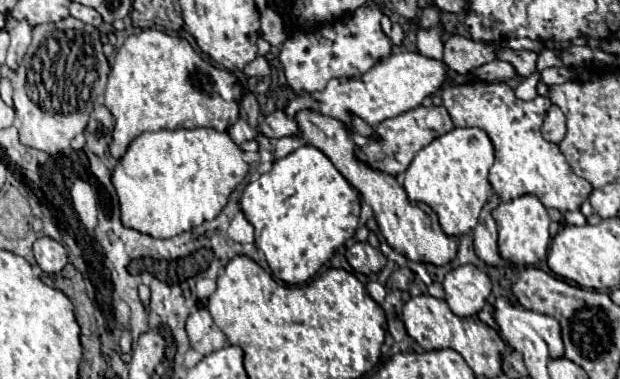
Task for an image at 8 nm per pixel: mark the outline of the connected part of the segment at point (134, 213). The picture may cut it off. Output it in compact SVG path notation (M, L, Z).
M176 129L138 135L112 169L112 185L120 201L120 219L124 227L146 233L154 239L174 237L182 231L212 221L226 205L234 187L248 173L248 163L242 159L240 147L216 129Z

